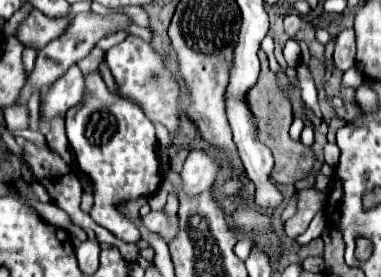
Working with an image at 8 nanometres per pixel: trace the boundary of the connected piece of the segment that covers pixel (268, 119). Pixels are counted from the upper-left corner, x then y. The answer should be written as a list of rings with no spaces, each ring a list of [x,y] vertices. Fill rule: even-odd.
[[[264,51],[258,53],[260,57],[260,77],[258,77],[258,83],[250,89],[248,93],[248,105],[258,121],[258,135],[260,135],[260,141],[266,143],[274,155],[274,169],[272,169],[272,179],[276,183],[296,183],[298,179],[304,179],[310,171],[312,171],[312,165],[314,165],[314,153],[310,151],[310,147],[302,145],[300,141],[294,141],[290,135],[288,135],[288,129],[290,129],[290,123],[292,123],[292,107],[288,105],[288,99],[286,95],[280,91],[278,83],[276,83],[276,75],[270,71],[268,67],[268,57]]]

